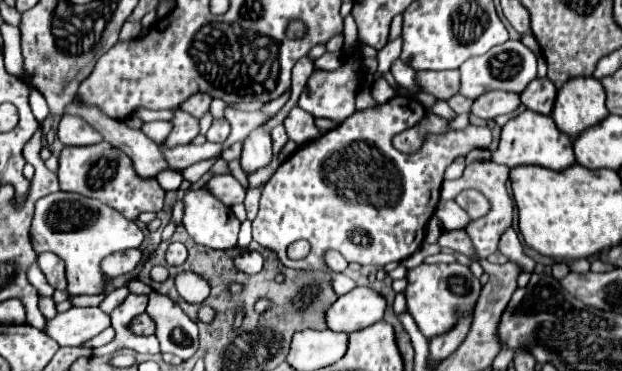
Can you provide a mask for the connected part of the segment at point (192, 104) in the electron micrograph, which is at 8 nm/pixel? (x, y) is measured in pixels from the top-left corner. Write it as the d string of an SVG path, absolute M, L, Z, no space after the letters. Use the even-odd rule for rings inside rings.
M197 93L197 95L191 95L183 105L181 109L185 113L191 113L195 119L201 119L207 111L209 111L209 103L211 103L211 97L207 93Z

